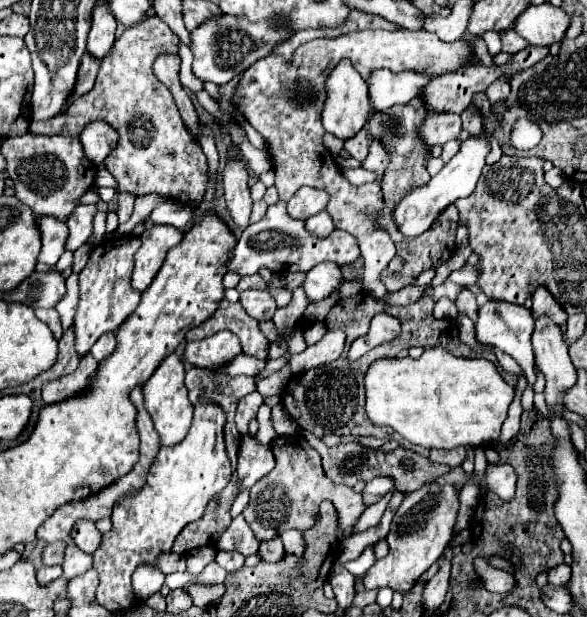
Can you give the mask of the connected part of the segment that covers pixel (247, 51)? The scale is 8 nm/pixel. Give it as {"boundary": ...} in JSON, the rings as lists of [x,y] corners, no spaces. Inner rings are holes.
{"boundary":[[[220,16],[216,20],[208,20],[202,24],[202,28],[196,28],[192,32],[192,52],[194,52],[194,64],[192,72],[200,80],[210,80],[214,84],[226,84],[236,74],[244,72],[250,64],[270,54],[274,44],[280,44],[292,36],[290,30],[284,28],[282,20],[268,20],[268,22],[250,22],[246,18],[234,18],[234,16]]]}

